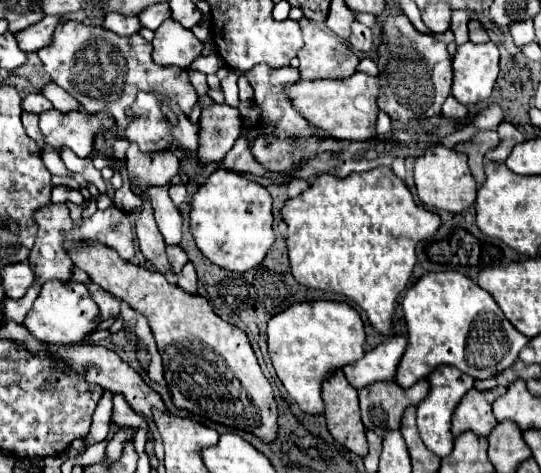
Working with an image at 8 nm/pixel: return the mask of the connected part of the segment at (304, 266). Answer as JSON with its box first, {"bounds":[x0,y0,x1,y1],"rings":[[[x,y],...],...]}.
{"bounds":[281,166,441,334],"rings":[[[379,166],[361,174],[349,174],[345,178],[323,172],[307,192],[287,200],[281,214],[289,226],[287,248],[295,280],[321,292],[347,296],[365,310],[369,322],[377,332],[389,334],[395,300],[407,288],[417,262],[416,246],[419,242],[433,239],[433,234],[441,224],[439,216],[431,210],[425,210],[423,206],[417,206],[409,188],[387,166]]]}

